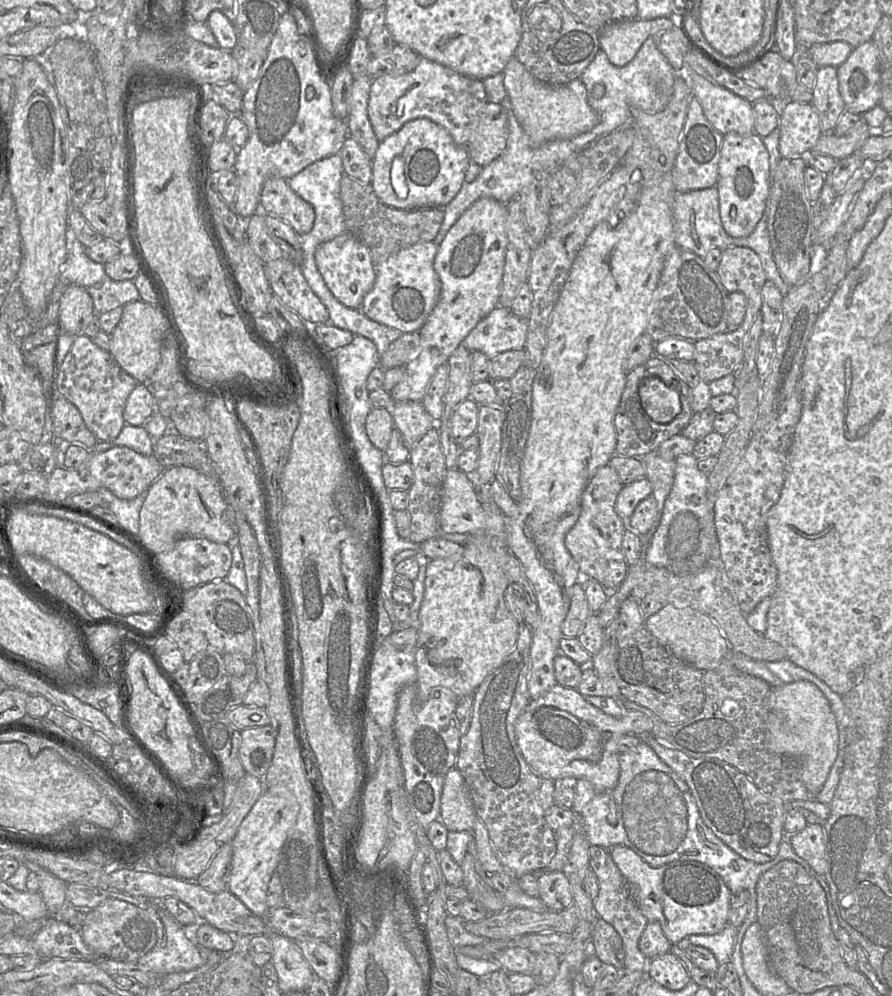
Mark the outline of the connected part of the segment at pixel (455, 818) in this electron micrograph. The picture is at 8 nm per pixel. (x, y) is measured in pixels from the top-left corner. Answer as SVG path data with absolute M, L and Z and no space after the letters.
M453 768L444 780L439 820L448 831L473 831L476 814L461 772Z

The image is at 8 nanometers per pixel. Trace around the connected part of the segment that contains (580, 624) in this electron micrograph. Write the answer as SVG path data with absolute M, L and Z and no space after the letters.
M575 584L569 589L570 607L561 626L564 638L577 637L583 630L586 620L592 615L589 609L584 587Z

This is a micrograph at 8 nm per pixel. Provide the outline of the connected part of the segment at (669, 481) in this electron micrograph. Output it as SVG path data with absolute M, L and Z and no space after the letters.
M657 450L645 454L641 459L646 470L645 478L652 485L652 496L657 500L659 520L664 503L673 486L676 459L666 460L659 455Z

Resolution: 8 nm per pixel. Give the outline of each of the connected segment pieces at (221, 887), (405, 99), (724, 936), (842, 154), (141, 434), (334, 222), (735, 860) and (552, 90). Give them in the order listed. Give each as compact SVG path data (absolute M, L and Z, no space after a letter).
M232 841L225 844L197 878L197 883L209 892L218 893L227 889L232 860Z
M421 58L418 66L409 73L384 74L372 81L368 117L379 141L397 132L408 121L427 118L444 127L455 143L467 146L487 102L482 80L467 77L442 64Z
M727 926L716 934L690 935L675 945L680 948L690 945L702 946L714 954L719 964L730 963L737 932L738 928Z
M861 119L842 136L836 136L834 133L824 133L811 152L841 160L858 153L861 145L871 134L872 129L865 120Z
M124 425L118 437L112 441L98 441L93 453L105 452L116 446L128 447L142 455L153 455L155 440L149 435L144 426Z
M336 154L328 156L326 158L323 158L308 165L306 168L304 168L302 171L300 171L298 174L296 174L287 181L291 189L306 202L310 203L314 208L315 221L312 230L307 234L300 235L301 246L302 246L301 239L313 239L312 241L313 254L315 254L317 247L322 243L330 241L335 237L344 234L348 231L345 223L345 217L343 213L343 206L341 200L340 185L341 185L341 180L343 178L343 174L344 174L344 169L343 169L342 158L339 154Z
M645 743L620 753L619 762L617 785L610 791L596 792L578 813L591 846L610 850L613 846L623 845L652 866L683 860L706 864L720 875L733 895L744 890L753 894L761 874L782 861L796 862L815 876L807 862L794 852L789 843L792 836L784 834L778 854L765 863L747 860L725 845L701 824L698 807L686 783Z
M514 57L509 60L502 74L514 114L534 145L557 139L571 139L598 125L599 117L590 107L588 92L580 79L565 85L543 83L533 77Z

